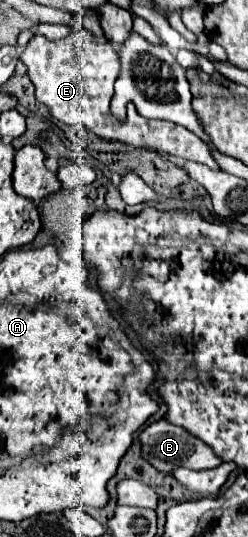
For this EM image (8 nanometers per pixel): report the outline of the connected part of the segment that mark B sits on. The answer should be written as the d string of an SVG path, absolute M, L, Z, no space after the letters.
M167 420L155 422L147 426L141 432L141 446L143 446L143 458L149 460L157 470L161 472L173 472L175 468L191 468L191 470L205 470L205 468L217 468L223 460L213 452L211 446L207 446L197 436L189 434L185 428L169 424Z

